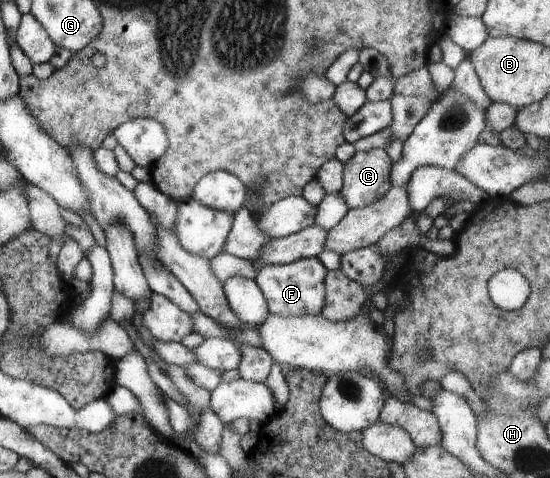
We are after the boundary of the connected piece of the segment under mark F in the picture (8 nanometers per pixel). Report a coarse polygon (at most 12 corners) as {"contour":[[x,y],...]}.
{"contour":[[316,257],[270,263],[252,279],[268,315],[315,315],[328,271]]}

